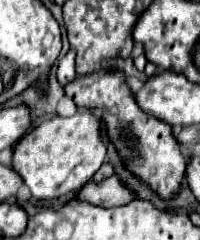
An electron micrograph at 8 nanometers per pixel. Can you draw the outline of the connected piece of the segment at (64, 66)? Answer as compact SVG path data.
M72 50L60 60L58 70L56 70L56 78L58 78L58 82L60 82L62 86L66 86L68 82L72 82L72 80L76 78L76 74L74 74L74 54L72 54Z

